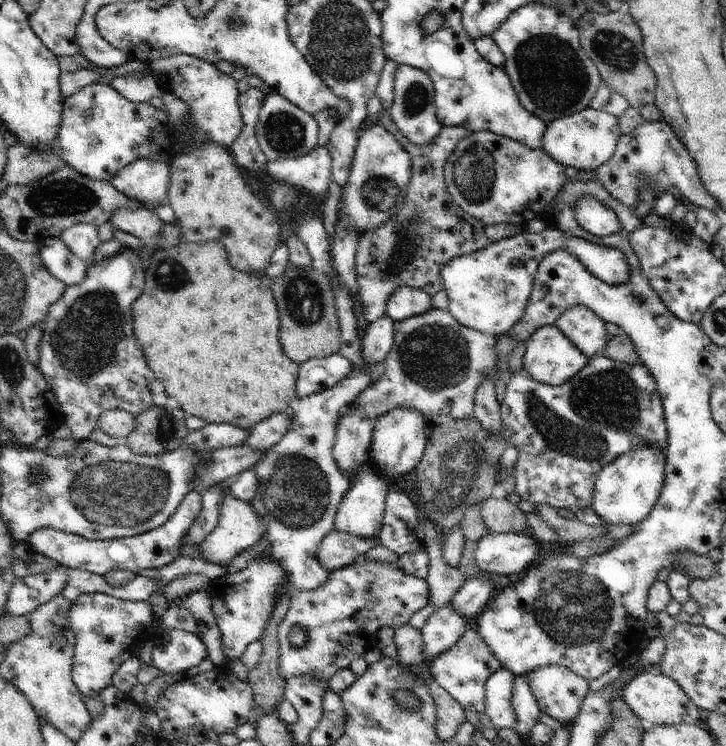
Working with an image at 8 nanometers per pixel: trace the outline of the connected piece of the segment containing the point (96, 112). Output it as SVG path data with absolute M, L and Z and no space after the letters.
M95 82L63 99L63 115L56 142L59 158L64 165L72 167L91 179L111 182L112 177L126 165L140 159L164 161L169 166L176 158L177 146L174 132L169 128L165 110L159 110L148 101L135 103L124 98L110 83Z

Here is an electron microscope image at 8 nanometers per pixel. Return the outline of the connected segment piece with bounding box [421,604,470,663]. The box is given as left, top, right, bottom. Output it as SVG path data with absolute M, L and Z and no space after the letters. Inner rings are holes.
M448 604L435 611L422 627L421 655L424 662L432 662L437 656L452 648L470 625Z

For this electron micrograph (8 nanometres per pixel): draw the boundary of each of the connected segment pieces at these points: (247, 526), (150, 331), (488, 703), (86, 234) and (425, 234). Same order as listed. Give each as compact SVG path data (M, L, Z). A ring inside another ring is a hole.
M225 488L221 500L220 518L215 533L208 537L207 546L201 552L201 558L227 567L243 550L262 539L267 530L267 522L256 512L249 501L237 499L231 493L230 488Z
M206 241L200 244L179 242L171 247L156 249L147 262L145 287L140 298L133 304L132 314L133 331L136 338L141 342L142 352L150 370L154 373L155 378L164 385L167 396L174 397L188 416L203 418L208 423L226 422L245 429L253 429L271 414L288 408L288 403L295 396L299 364L294 364L292 360L288 360L288 356L280 348L280 342L278 342L280 318L278 318L278 308L276 308L274 296L272 296L272 290L268 286L260 286L260 282L256 282L252 276L234 270L228 262L225 246L220 241Z
M498 670L485 684L485 713L496 729L515 728L517 720L511 700L515 674L508 670Z
M76 223L64 229L59 237L74 255L92 266L98 259L96 250L102 243L98 229L99 227L93 224Z
M388 59L383 66L379 83L375 94L381 98L382 110L377 115L380 119L381 125L390 134L393 134L398 142L409 152L412 156L413 175L411 183L407 186L404 198L399 203L400 208L394 210L395 216L387 223L384 223L382 227L378 227L374 232L365 232L359 238L359 245L355 254L355 271L357 282L357 295L359 300L359 308L361 309L361 318L369 324L372 324L375 320L378 320L386 312L386 305L390 293L398 288L400 285L408 285L409 287L421 288L424 292L427 292L430 296L436 294L439 290L444 289L444 281L441 277L441 270L445 264L448 264L450 260L456 257L463 257L464 255L472 254L473 252L483 249L488 246L489 240L485 235L485 226L476 220L473 216L470 216L464 209L461 209L450 196L448 192L445 178L444 178L444 165L450 154L452 154L453 148L466 138L470 132L463 126L449 126L442 127L438 136L431 143L415 145L411 143L406 136L404 136L400 129L396 126L396 123L390 116L390 109L394 102L394 81L396 71L400 66L400 62L392 59Z

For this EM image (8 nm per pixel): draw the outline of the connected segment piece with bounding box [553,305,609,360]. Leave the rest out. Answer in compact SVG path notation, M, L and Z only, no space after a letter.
M573 306L564 311L553 324L571 340L588 360L604 350L609 341L606 323L588 307Z

